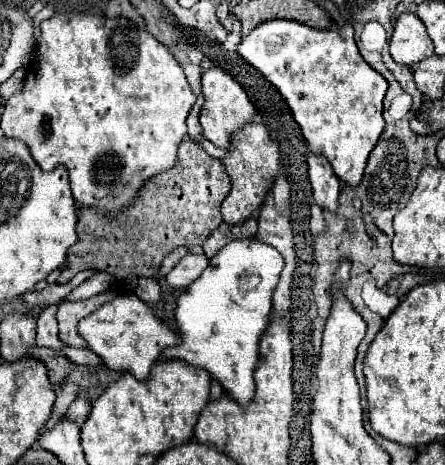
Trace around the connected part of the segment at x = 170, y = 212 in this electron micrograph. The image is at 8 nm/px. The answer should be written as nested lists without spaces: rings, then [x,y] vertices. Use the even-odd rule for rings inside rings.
[[[192,139],[182,141],[178,161],[166,173],[148,179],[140,197],[116,221],[102,217],[96,209],[80,213],[78,241],[68,251],[68,269],[58,277],[66,285],[78,271],[100,269],[124,277],[152,277],[162,259],[180,245],[202,245],[204,239],[222,223],[220,203],[230,191],[230,177],[220,159],[212,159],[202,145]]]

